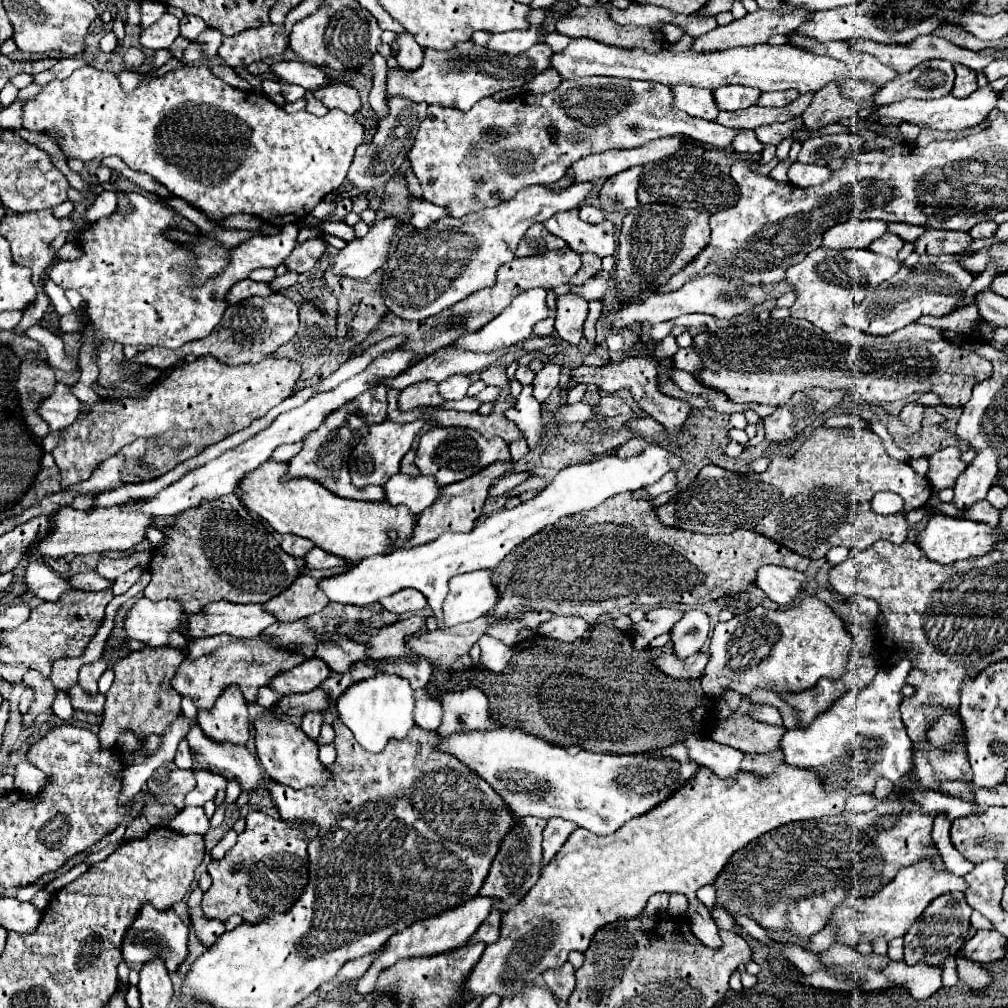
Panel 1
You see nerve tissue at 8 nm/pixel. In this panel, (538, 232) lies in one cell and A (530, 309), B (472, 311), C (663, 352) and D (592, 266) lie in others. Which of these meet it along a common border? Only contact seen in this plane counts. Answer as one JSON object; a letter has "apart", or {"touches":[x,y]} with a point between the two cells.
{"A":"apart","B":{"touches":[543,253]},"C":"apart","D":"apart"}

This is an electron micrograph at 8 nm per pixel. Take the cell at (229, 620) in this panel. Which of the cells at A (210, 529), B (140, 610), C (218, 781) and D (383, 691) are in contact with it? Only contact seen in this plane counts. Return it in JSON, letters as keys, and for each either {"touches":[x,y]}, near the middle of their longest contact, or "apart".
{"A":{"touches":[223,600]},"B":{"touches":[185,622]},"C":"apart","D":"apart"}

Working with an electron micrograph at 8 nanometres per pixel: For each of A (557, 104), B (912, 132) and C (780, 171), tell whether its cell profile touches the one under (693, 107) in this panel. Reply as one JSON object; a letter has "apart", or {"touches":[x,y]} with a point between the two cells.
{"A":{"touches":[683,110]},"B":"apart","C":"apart"}

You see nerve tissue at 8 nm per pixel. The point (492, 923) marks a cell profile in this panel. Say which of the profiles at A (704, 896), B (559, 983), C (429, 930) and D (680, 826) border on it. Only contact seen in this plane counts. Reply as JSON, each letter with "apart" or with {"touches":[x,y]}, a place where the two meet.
{"A":"apart","B":"apart","C":{"touches":[482,922]},"D":{"touches":[499,930]}}

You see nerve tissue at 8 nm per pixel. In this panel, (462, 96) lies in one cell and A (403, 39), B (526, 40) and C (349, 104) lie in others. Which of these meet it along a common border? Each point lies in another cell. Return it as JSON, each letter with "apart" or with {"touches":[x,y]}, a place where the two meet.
{"A":{"touches":[417,67]},"B":{"touches":[511,54]},"C":"apart"}

